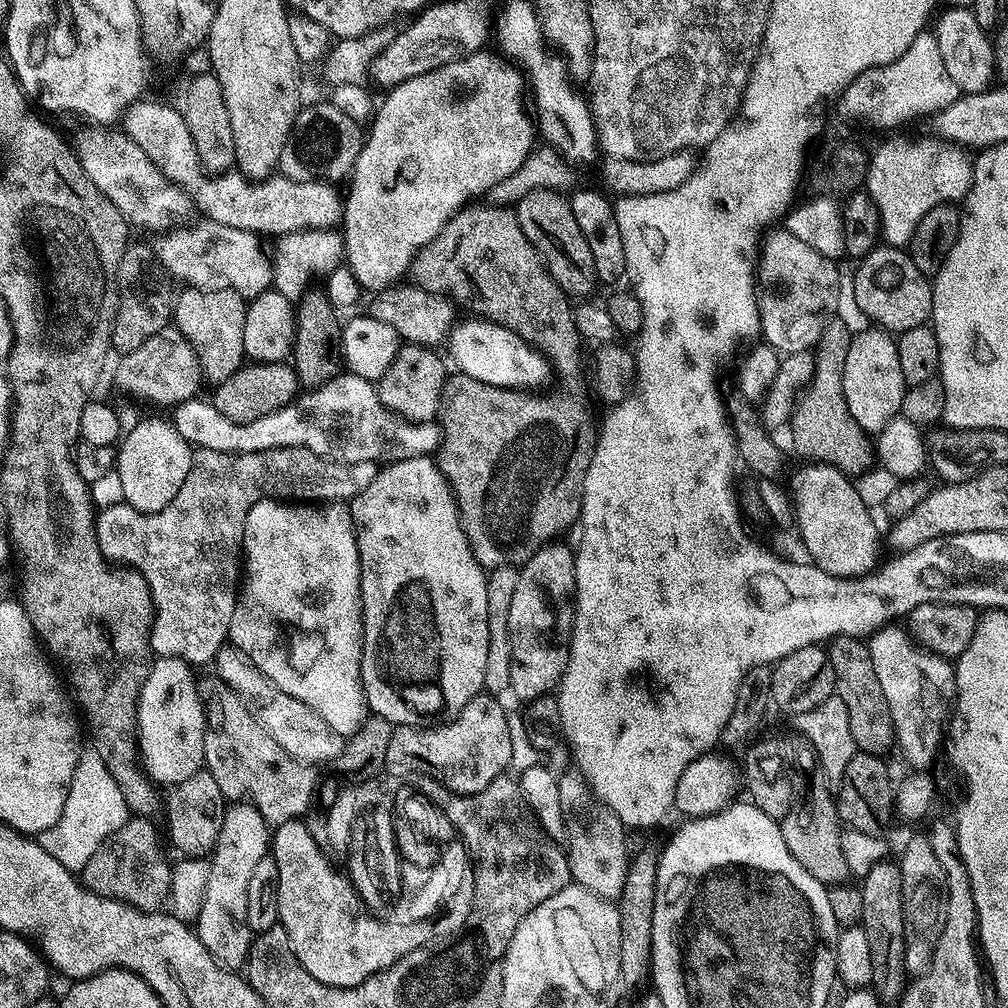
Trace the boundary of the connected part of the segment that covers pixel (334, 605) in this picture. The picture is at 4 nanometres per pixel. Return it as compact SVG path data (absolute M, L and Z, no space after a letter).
M280 498L259 500L246 514L244 527L244 547L242 549L242 583L238 588L234 618L228 627L228 640L240 652L247 656L248 661L278 690L286 690L290 698L298 698L298 702L306 702L326 726L330 726L345 738L355 734L362 722L369 715L368 702L364 698L364 683L360 681L360 650L364 642L364 615L360 605L360 559L356 545L356 527L352 524L352 513L340 502L285 502Z

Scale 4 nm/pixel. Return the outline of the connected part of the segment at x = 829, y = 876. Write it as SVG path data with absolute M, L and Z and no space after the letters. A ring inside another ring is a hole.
M819 782L812 788L812 801L808 804L808 816L793 814L779 821L780 833L786 842L786 850L798 858L802 870L806 870L818 882L826 886L844 886L849 883L852 871L846 866L842 854L842 825L836 813L834 792L827 783Z

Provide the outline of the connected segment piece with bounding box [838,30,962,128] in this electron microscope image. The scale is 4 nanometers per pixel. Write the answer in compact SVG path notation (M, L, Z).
M925 30L918 38L914 38L910 50L906 50L902 58L858 74L858 78L854 78L854 82L850 82L850 86L840 93L838 108L840 104L840 116L844 120L869 124L872 128L896 128L914 116L940 113L943 108L960 99L961 95L954 78L946 74L942 50L938 50L935 35Z

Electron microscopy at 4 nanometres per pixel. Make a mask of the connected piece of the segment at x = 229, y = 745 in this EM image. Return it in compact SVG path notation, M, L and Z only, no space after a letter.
M215 675L201 679L198 684L201 700L206 702L204 709L204 768L218 782L218 790L222 790L225 801L236 802L241 799L240 792L245 792L247 799L262 814L269 826L285 824L291 820L301 819L304 811L312 804L312 795L316 792L317 769L301 760L294 759L260 723L249 714L244 703Z

